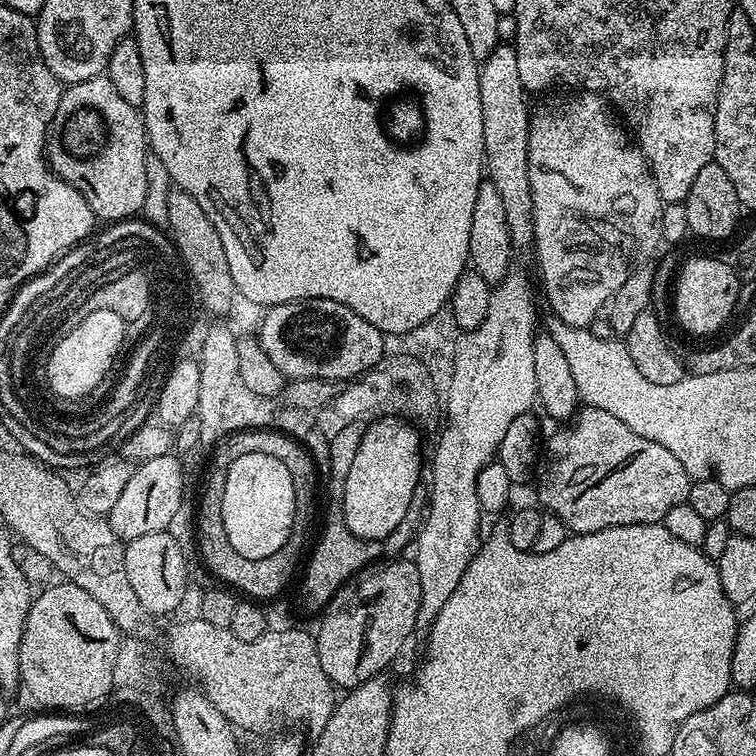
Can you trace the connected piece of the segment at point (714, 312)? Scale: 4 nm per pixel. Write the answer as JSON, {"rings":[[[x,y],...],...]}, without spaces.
{"rings":[[[692,256],[680,268],[680,277],[676,280],[676,320],[688,332],[696,336],[708,336],[716,332],[735,313],[735,300],[738,298],[742,281],[723,258],[716,260],[712,256]]]}

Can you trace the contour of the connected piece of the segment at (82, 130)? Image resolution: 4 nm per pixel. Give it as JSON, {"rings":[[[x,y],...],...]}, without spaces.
{"rings":[[[101,74],[94,78],[86,78],[77,84],[67,85],[60,93],[60,101],[58,102],[58,110],[52,119],[52,125],[48,128],[48,143],[46,145],[46,159],[48,167],[61,176],[70,186],[74,186],[74,190],[78,190],[82,194],[82,198],[86,198],[86,202],[90,206],[90,210],[104,222],[124,222],[127,216],[132,216],[141,211],[144,207],[144,199],[146,198],[146,158],[150,149],[148,146],[148,135],[144,133],[144,117],[134,106],[130,106],[130,102],[123,100],[118,94],[118,90],[114,87],[114,82],[110,82],[107,74]]]}

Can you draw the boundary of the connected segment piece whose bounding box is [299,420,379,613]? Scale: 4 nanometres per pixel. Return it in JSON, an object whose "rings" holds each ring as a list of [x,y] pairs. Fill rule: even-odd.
{"rings":[[[350,420],[339,425],[336,433],[329,439],[330,466],[326,469],[328,476],[328,513],[324,516],[324,529],[320,532],[320,541],[302,568],[300,580],[300,600],[308,612],[319,613],[334,598],[334,594],[347,580],[357,572],[379,559],[377,547],[369,546],[363,540],[357,540],[344,521],[342,498],[346,486],[346,474],[350,474],[350,465],[354,463],[354,454],[364,437],[365,425],[359,420]],[[304,572],[304,577],[303,576]]]}

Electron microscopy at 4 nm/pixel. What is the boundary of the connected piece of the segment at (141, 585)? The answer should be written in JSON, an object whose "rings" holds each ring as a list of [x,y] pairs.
{"rings":[[[168,530],[142,534],[142,538],[134,538],[124,545],[126,578],[130,578],[130,586],[149,617],[174,611],[183,602],[184,591],[188,588],[188,560],[184,557],[183,546],[172,534]]]}

